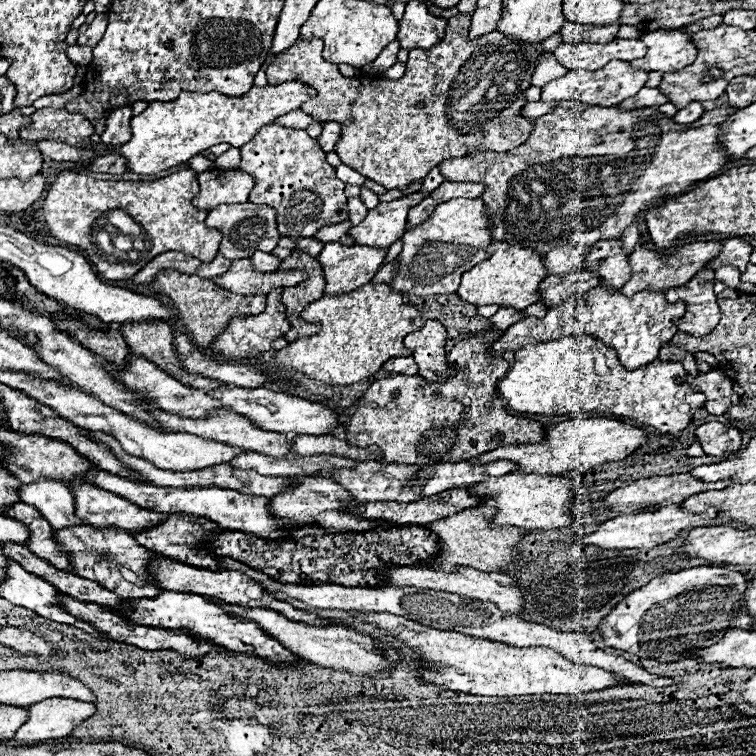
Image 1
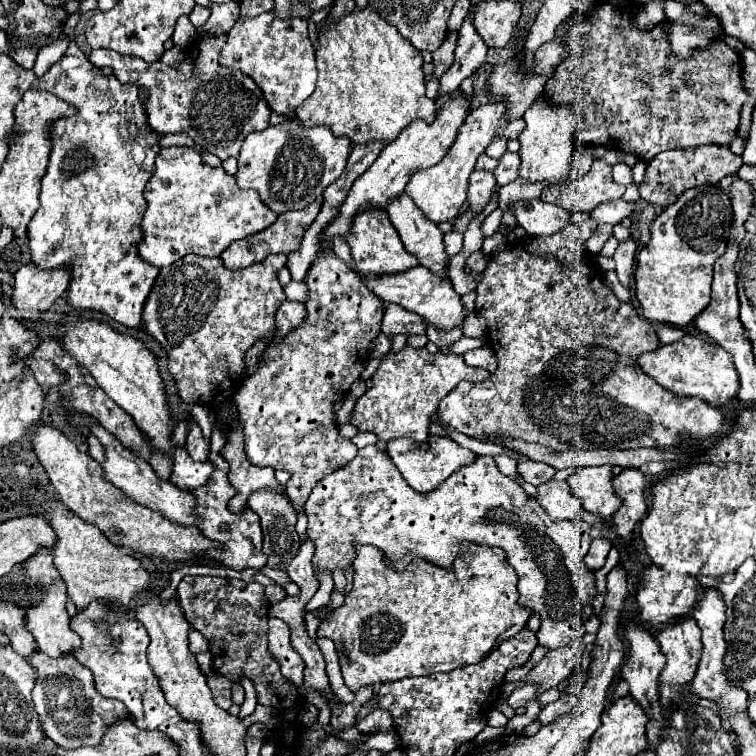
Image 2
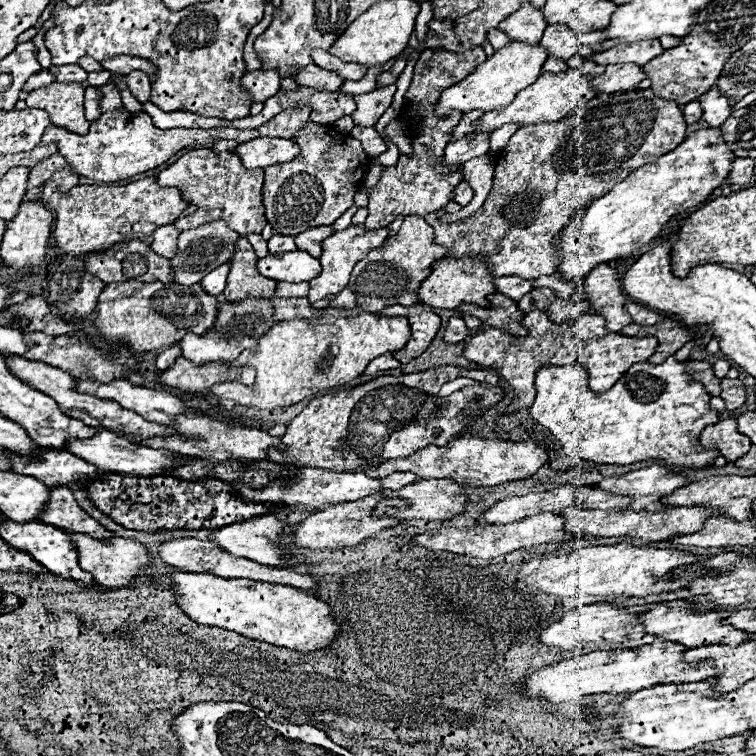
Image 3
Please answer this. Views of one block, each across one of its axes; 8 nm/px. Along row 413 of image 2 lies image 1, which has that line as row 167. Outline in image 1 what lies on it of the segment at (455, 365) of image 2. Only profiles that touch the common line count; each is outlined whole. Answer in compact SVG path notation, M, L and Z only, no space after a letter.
M460 14L460 18L450 18L448 20L448 28L446 28L446 36L442 38L442 42L438 42L434 48L430 50L420 50L420 48L414 48L410 52L410 58L406 62L406 74L400 78L400 80L382 80L382 78L364 78L364 76L358 76L358 78L346 78L338 72L338 66L336 64L330 64L322 58L322 42L320 40L298 40L298 44L294 44L292 48L288 48L286 52L282 52L282 56L276 56L274 60L270 60L268 68L266 68L266 76L268 84L278 85L288 80L300 80L308 86L312 86L318 96L314 100L308 100L304 102L300 107L300 110L310 116L314 116L318 122L342 122L346 128L342 132L342 140L338 142L336 146L336 154L342 156L342 162L350 168L354 168L356 172L360 172L362 176L366 178L372 178L376 180L378 184L382 184L386 190L406 190L412 182L418 182L422 178L428 176L428 172L432 168L436 168L444 158L458 158L458 156L468 156L468 150L470 152L482 152L482 150L494 150L494 152L506 152L506 150L512 150L516 146L520 146L526 136L530 134L530 128L532 128L532 120L528 118L522 118L520 116L520 108L526 104L522 92L526 88L530 88L530 78L532 78L532 72L536 68L536 62L538 62L538 56L542 54L542 48L538 44L518 44L516 40L506 40L506 36L502 36L500 32L490 32L486 36L480 36L476 40L468 40L468 28L470 28L470 14Z

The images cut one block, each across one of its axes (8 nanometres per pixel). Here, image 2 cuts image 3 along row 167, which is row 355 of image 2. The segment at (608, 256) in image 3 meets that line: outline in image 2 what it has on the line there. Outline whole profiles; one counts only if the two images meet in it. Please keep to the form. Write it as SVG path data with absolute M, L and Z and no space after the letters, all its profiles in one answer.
M686 334L674 344L666 344L654 352L642 354L642 358L638 358L638 364L650 378L654 378L666 390L678 396L696 396L712 406L732 404L740 390L740 378L730 354L722 350L722 346L700 340L690 334Z

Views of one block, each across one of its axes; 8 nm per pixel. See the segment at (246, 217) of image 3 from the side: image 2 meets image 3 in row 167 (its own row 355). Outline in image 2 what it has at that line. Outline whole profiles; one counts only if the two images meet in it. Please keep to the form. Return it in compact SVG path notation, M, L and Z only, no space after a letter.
M188 254L178 262L160 270L146 300L142 320L144 328L164 346L170 358L170 372L178 382L180 396L186 402L220 406L234 398L234 392L244 382L244 352L262 338L270 338L274 332L274 314L286 300L284 290L276 278L276 270L286 266L286 254L270 254L258 264L250 264L240 270L224 266L222 258L204 258Z

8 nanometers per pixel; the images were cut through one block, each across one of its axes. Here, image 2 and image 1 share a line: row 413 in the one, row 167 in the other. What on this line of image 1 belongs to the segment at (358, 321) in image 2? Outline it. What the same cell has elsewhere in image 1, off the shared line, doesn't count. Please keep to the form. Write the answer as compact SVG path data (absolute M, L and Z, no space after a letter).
M266 124L258 130L258 136L240 148L240 166L238 170L254 178L254 188L250 192L252 204L266 204L276 210L276 222L280 236L288 238L312 238L320 228L332 226L348 220L348 198L344 196L344 182L336 178L336 168L326 162L326 152L320 148L318 140L310 138L306 130L294 130L278 124Z

